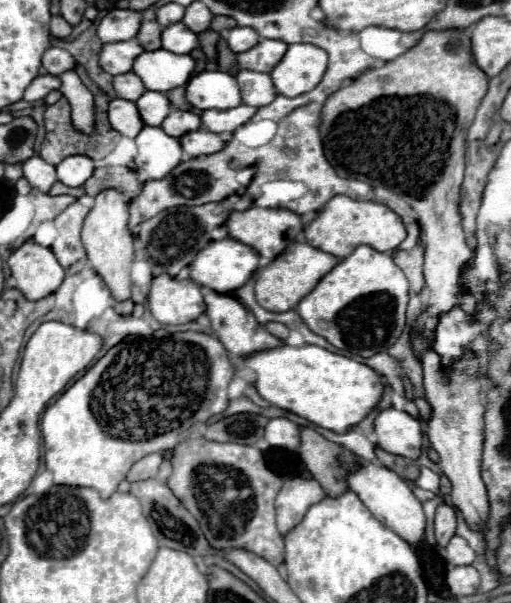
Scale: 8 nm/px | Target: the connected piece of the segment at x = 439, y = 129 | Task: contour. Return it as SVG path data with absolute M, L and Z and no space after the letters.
M442 30L426 32L416 46L406 50L402 56L386 62L380 68L370 68L356 76L352 84L342 86L324 102L320 114L320 138L324 154L332 168L342 178L356 178L372 186L390 188L410 208L414 208L418 222L422 224L424 236L424 278L430 290L428 306L422 322L422 336L426 342L434 340L438 316L460 306L468 316L474 316L478 296L468 292L460 284L460 272L472 260L474 252L466 244L464 230L460 226L458 200L460 182L464 178L464 136L466 126L474 120L474 110L486 94L488 78L474 66L470 54L470 38L466 30Z

